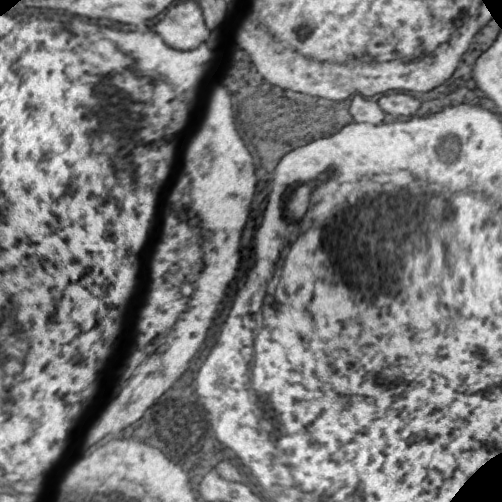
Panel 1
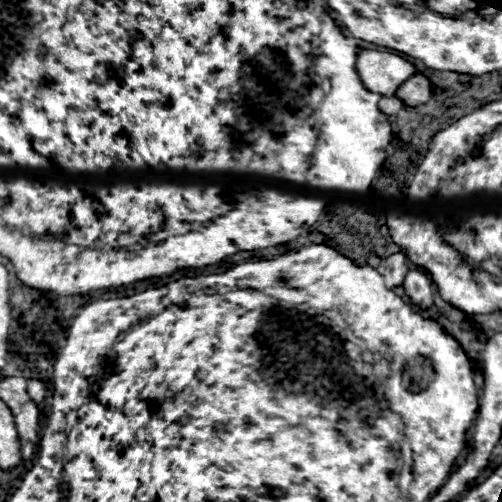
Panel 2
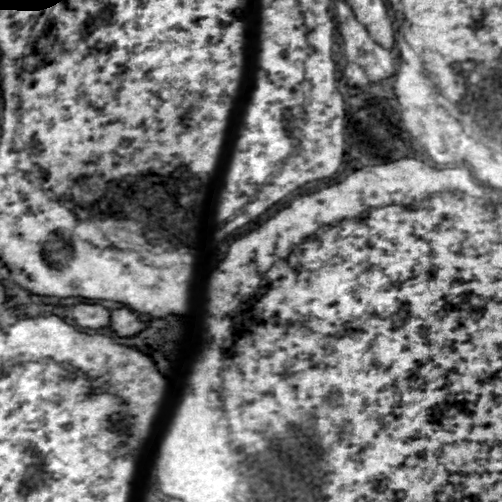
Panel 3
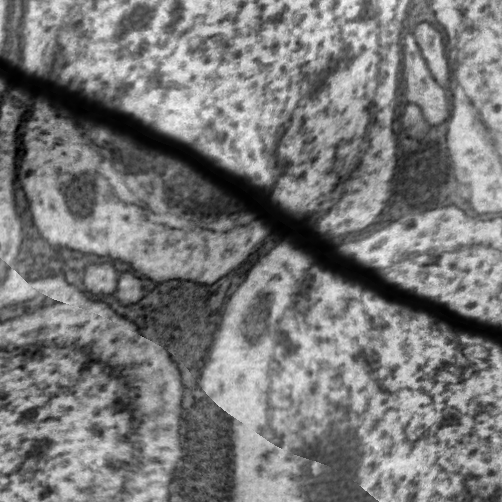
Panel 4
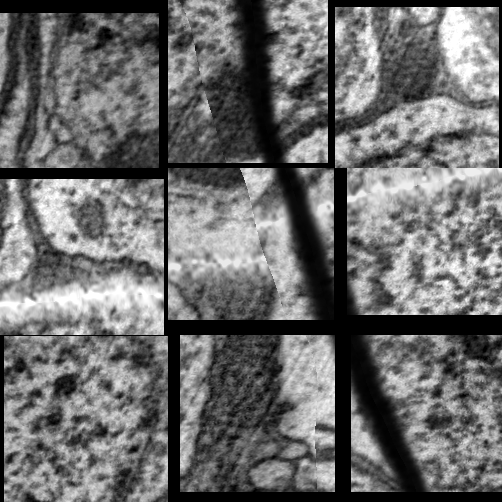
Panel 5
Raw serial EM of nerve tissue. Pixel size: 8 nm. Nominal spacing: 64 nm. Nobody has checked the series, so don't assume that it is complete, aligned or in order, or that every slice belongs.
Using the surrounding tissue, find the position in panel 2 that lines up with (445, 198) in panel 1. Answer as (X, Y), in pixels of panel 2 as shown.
(376, 408)

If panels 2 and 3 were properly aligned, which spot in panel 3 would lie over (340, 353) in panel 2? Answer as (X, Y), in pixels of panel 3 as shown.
(137, 226)

